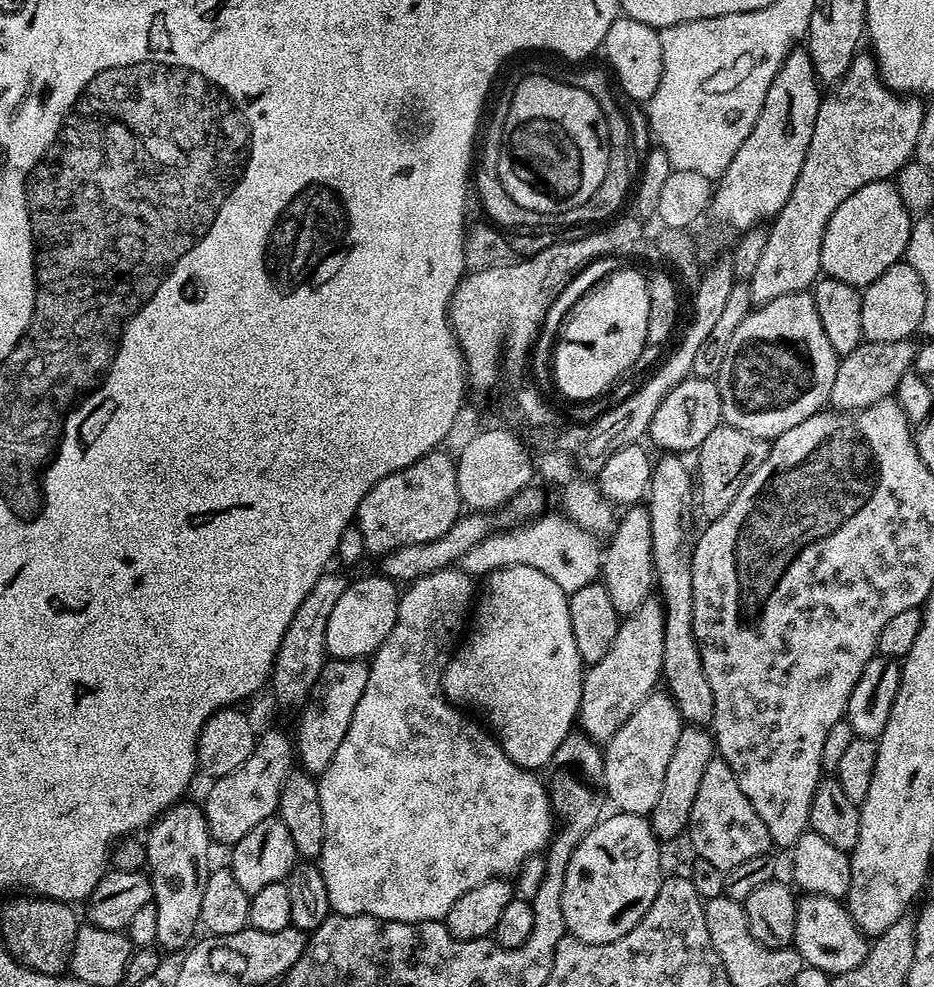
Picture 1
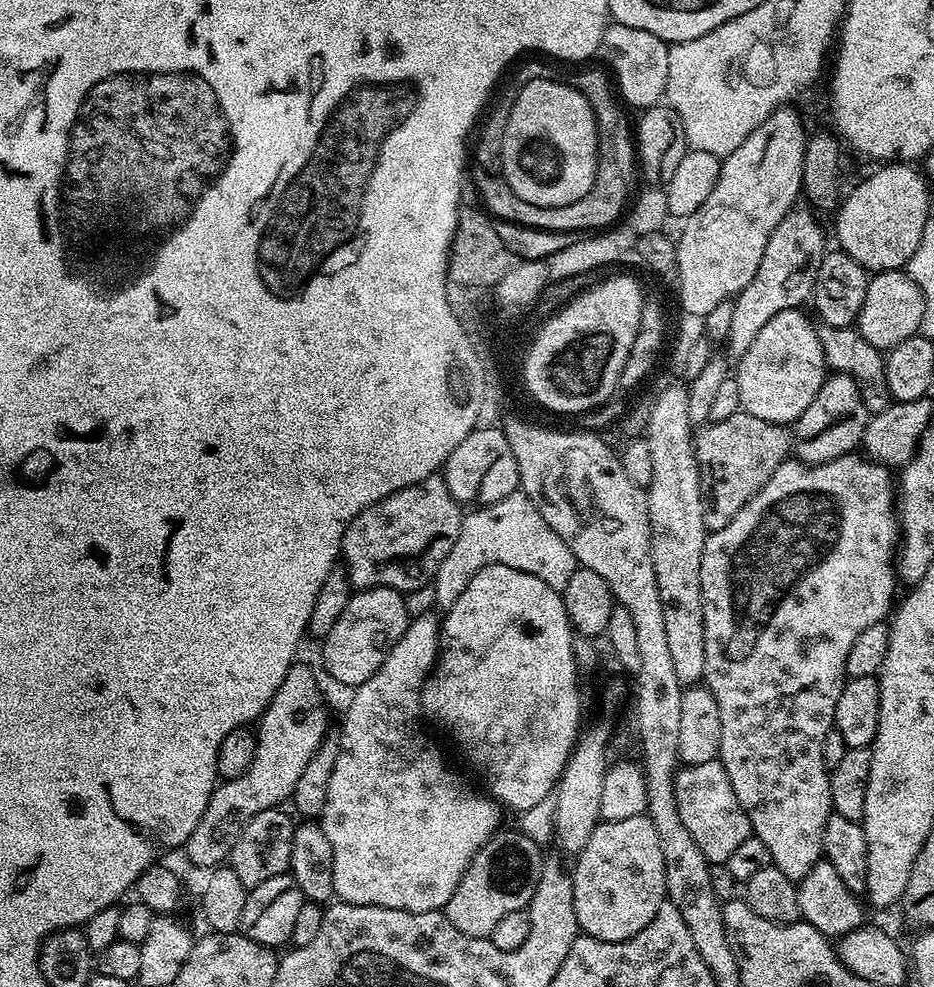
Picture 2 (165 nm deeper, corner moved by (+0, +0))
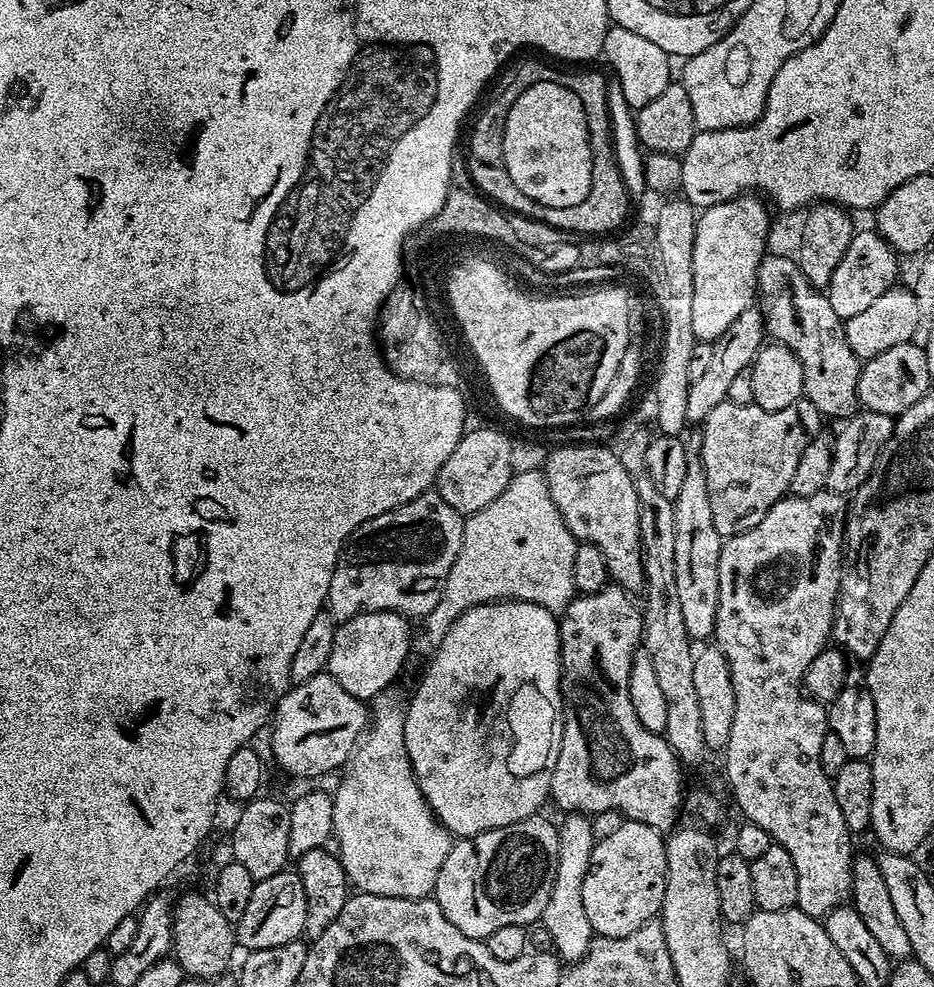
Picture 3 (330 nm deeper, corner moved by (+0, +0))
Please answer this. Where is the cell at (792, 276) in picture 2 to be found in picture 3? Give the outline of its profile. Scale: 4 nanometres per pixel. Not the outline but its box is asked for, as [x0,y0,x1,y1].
[686,306,766,422]

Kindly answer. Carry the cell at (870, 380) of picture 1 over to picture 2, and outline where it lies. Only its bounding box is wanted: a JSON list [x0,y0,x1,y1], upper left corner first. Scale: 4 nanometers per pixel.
[794,374,870,464]

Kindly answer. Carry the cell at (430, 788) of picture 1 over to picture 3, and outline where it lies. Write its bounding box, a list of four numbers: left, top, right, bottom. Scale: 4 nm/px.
[334,687,454,900]

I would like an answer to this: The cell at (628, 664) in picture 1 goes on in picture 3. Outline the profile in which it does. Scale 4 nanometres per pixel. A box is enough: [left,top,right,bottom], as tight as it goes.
[542,814,597,962]

